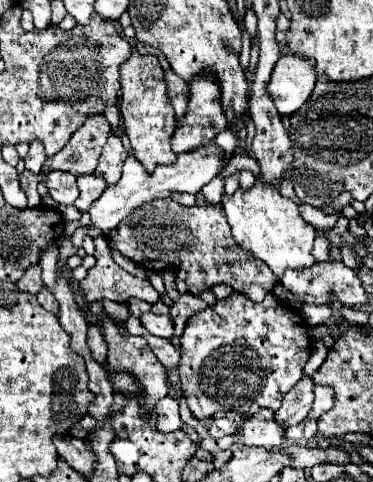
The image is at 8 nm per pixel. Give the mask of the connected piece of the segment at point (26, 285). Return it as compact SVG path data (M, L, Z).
M39 265L29 267L29 271L25 271L25 275L23 275L23 279L17 283L17 287L19 287L21 291L27 291L27 293L31 293L31 295L37 295L37 293L45 287L45 283L43 283L43 279L41 279L41 267L39 267Z

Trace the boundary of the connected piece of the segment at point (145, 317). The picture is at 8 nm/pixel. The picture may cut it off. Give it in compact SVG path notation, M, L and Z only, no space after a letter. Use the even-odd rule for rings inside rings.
M149 311L149 313L141 315L141 323L151 335L157 335L157 337L163 337L163 339L173 337L173 321L167 315L155 315L155 313Z

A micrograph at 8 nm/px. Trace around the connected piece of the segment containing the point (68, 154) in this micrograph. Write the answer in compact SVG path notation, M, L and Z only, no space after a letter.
M91 115L73 133L73 137L63 147L63 151L59 151L55 157L45 161L45 167L49 167L49 171L53 169L69 171L76 177L91 175L97 167L101 147L105 145L109 133L111 133L109 121L103 115Z

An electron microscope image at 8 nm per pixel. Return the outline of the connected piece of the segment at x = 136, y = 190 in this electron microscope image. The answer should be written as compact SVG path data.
M207 143L203 147L197 147L193 151L181 153L177 155L175 163L171 165L161 165L153 171L153 175L149 175L141 163L135 157L127 157L125 165L123 165L123 177L117 185L111 185L103 191L103 195L93 203L93 207L89 209L91 215L91 223L95 225L95 229L109 233L111 229L115 229L131 211L135 211L137 207L141 207L143 203L151 203L153 199L161 199L161 197L169 197L173 193L199 193L203 189L203 185L207 185L213 177L217 177L225 163L225 151L217 145L217 143Z

